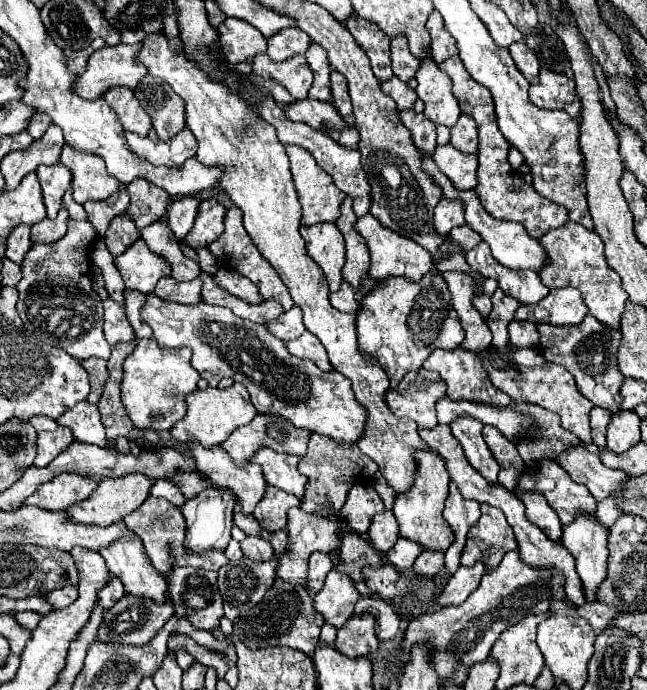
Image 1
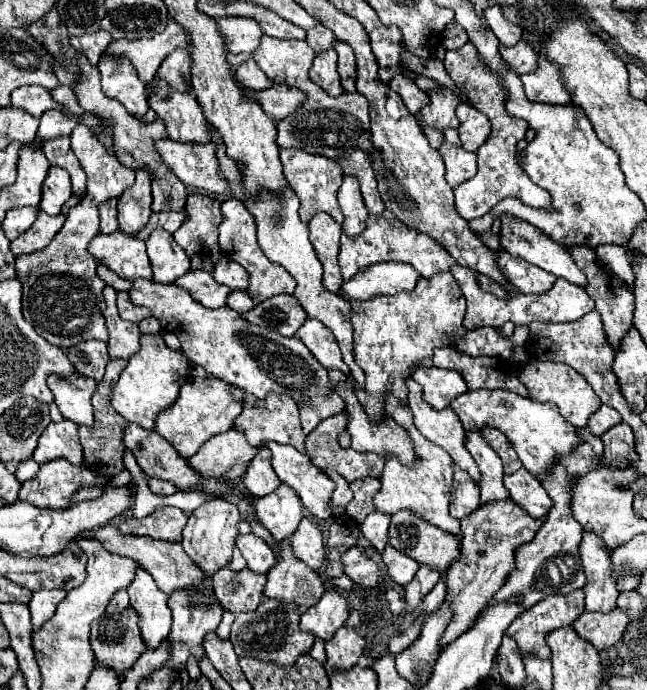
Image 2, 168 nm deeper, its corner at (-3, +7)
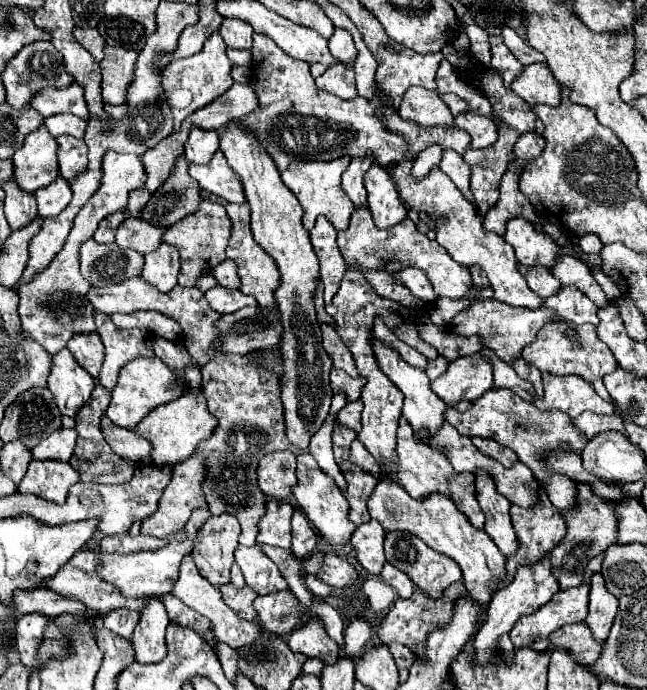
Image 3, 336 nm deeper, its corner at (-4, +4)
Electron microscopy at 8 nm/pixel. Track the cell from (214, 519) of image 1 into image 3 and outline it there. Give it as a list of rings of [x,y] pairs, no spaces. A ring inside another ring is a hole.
[[[230,513],[210,517],[198,531],[192,557],[200,575],[216,587],[230,583],[230,567],[234,563],[238,537],[240,523]]]

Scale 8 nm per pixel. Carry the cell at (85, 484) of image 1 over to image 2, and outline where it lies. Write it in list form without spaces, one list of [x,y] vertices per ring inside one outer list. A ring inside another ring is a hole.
[[[65,458],[41,464],[41,470],[33,480],[23,482],[19,498],[37,508],[69,508],[73,494],[79,488],[105,486],[109,478],[97,472],[69,464]]]

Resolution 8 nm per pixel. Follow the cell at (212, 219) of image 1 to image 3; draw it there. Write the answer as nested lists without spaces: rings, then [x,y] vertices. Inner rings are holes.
[[[202,201],[198,211],[192,213],[190,217],[184,217],[182,221],[170,225],[166,233],[162,235],[162,241],[168,245],[178,247],[180,251],[180,275],[178,275],[178,285],[180,287],[194,287],[196,279],[222,263],[226,259],[226,245],[228,237],[232,231],[232,221],[224,209],[224,205],[212,203],[212,201]]]

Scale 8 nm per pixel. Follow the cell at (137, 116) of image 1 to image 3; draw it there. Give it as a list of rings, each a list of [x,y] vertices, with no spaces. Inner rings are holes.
[[[106,45],[104,59],[100,61],[102,71],[102,99],[110,105],[126,103],[126,89],[134,77],[134,63],[138,53]]]

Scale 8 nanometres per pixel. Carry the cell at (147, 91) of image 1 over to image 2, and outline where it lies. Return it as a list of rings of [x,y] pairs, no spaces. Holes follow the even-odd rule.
[[[153,78],[149,108],[163,120],[167,136],[179,142],[209,142],[205,116],[191,92],[179,92],[163,78]]]

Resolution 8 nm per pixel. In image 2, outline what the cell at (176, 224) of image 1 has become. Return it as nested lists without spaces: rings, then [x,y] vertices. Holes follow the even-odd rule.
[[[181,210],[181,212],[161,212],[161,214],[157,214],[157,218],[155,218],[155,214],[153,214],[153,220],[151,220],[137,236],[139,236],[141,240],[145,240],[155,226],[157,226],[157,228],[165,228],[167,232],[175,232],[185,220],[187,220],[187,210]]]

